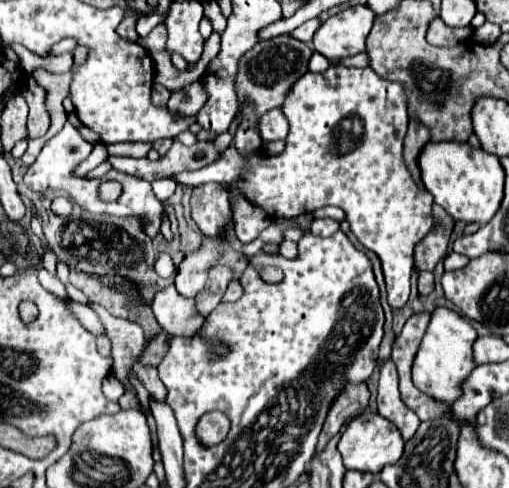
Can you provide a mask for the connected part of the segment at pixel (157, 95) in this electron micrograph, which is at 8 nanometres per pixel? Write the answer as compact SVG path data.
M153 84L153 92L151 92L151 100L155 106L167 106L167 100L169 100L169 90L163 88L161 84Z

